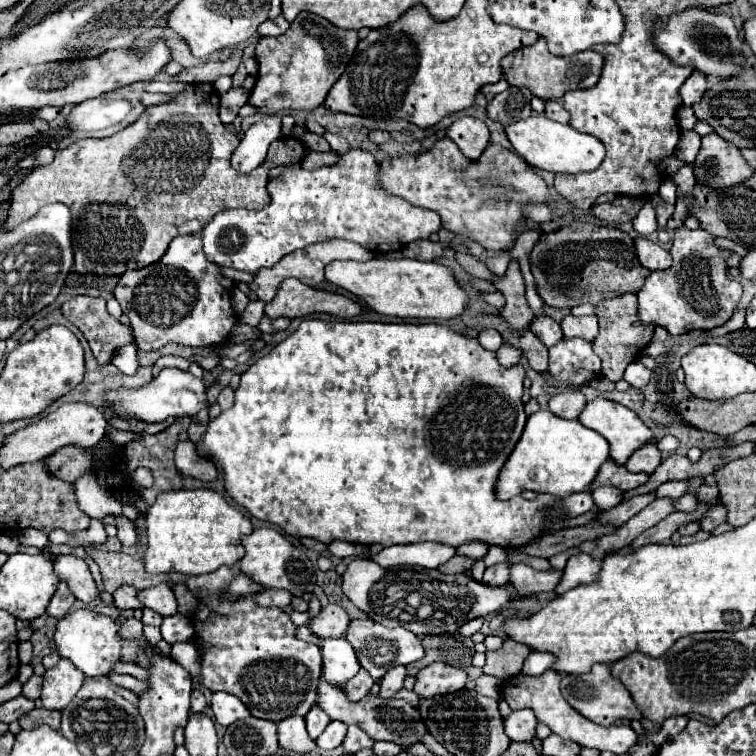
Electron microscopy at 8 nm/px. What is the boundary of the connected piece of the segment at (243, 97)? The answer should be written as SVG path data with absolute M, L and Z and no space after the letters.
M231 87L227 93L221 95L221 109L219 109L219 117L223 123L233 123L233 119L237 117L239 109L243 105L247 105L249 101L249 91L245 87Z

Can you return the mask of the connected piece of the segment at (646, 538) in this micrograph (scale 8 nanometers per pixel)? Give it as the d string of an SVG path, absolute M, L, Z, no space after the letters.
M701 503L699 509L695 513L681 513L681 511L675 511L673 515L669 515L667 519L663 519L659 525L643 531L633 543L631 543L631 549L639 549L643 545L649 545L649 543L665 543L671 539L671 535L679 529L679 525L683 523L689 523L689 521L699 521L707 511L707 505Z

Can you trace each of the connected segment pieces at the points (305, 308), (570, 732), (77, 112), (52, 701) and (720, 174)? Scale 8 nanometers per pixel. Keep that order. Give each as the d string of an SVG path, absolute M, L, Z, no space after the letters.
M285 279L273 301L267 303L265 315L271 319L277 317L305 317L311 313L329 313L337 317L355 317L363 311L363 307L339 293L331 293L325 289L313 289L303 285L299 279Z
M547 671L541 677L527 677L523 673L515 675L511 681L503 681L501 685L501 697L509 703L511 709L533 709L535 717L545 723L553 733L557 733L563 739L571 739L581 747L591 747L591 749L599 749L599 751L611 751L615 755L623 755L629 753L631 747L637 743L637 735L629 725L597 725L591 723L589 719L585 719L581 713L577 713L561 695L559 691L559 673L555 671Z
M111 91L103 97L75 105L67 117L67 123L73 131L99 131L123 121L131 109L133 105L129 99L121 97L117 91Z
M61 659L55 667L47 669L43 675L43 689L41 689L41 701L47 709L65 709L69 701L75 697L79 687L83 685L83 671L75 669L73 663L67 659Z
M717 133L703 137L703 145L693 165L697 185L711 185L711 189L729 189L729 185L741 185L755 173L755 169L743 159L741 151L723 141Z

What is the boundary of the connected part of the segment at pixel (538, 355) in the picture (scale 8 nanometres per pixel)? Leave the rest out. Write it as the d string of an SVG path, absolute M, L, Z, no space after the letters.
M525 331L519 341L521 341L519 349L521 349L523 357L527 359L529 367L539 371L539 373L547 371L547 347L539 341L539 337L535 337L533 333Z

